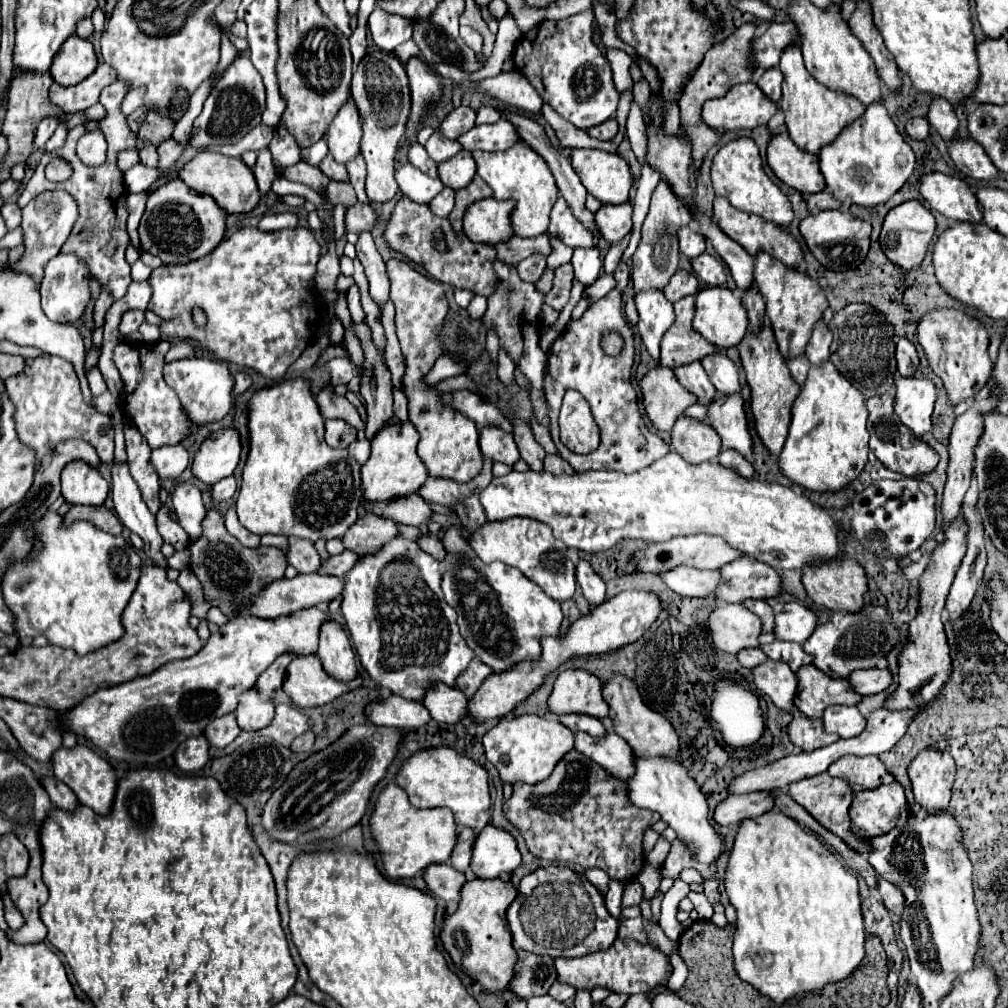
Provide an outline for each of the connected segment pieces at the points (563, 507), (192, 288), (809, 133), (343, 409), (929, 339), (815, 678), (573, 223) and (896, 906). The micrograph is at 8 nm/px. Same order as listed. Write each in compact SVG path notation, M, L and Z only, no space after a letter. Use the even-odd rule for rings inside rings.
M668 451L662 459L654 461L654 465L648 465L648 469L640 469L636 473L620 473L620 471L606 471L606 469L600 469L600 471L588 471L588 473L562 473L562 475L552 475L548 471L524 471L524 473L518 473L518 471L512 471L504 477L494 477L490 481L490 485L486 489L480 491L480 503L484 507L484 515L490 519L490 521L502 521L502 519L508 519L508 517L530 517L530 519L538 519L546 525L552 527L554 531L554 537L564 541L568 547L576 547L580 551L586 551L586 553L600 553L600 551L608 551L612 545L614 545L614 535L620 539L626 539L626 537L632 537L632 539L644 539L644 541L652 541L652 543L658 543L658 541L670 541L672 537L684 537L684 535L696 535L696 533L706 533L706 535L718 535L718 537L724 537L724 541L728 541L734 549L740 549L742 553L750 555L750 557L756 557L758 561L774 567L776 571L786 571L786 569L802 569L806 563L816 563L816 561L822 561L822 559L834 559L838 555L838 541L840 541L840 529L838 525L834 523L834 519L818 505L814 505L810 499L806 499L804 495L800 493L794 493L790 487L784 487L780 483L770 483L770 481L756 481L756 479L744 479L744 477L732 477L732 469L726 469L722 467L718 461L706 461L702 465L692 465L692 463L686 463L676 451Z
M244 227L236 231L230 239L222 241L210 255L190 261L186 265L162 265L152 271L152 299L148 309L160 317L166 317L166 323L160 325L162 337L168 339L194 339L194 343L210 349L218 359L236 363L238 367L250 367L260 371L266 379L280 381L286 369L300 357L306 349L312 321L322 319L322 305L316 301L314 291L314 269L320 259L320 245L312 231L304 227L280 229L274 233L262 233L256 227ZM200 307L206 313L206 327L198 329L190 311Z
M796 43L788 45L782 51L778 69L784 73L782 81L782 101L780 109L786 115L786 127L796 145L800 145L802 151L818 153L824 145L834 141L838 133L844 129L844 125L852 123L864 113L864 105L856 101L856 97L844 97L844 93L832 93L832 89L824 89L804 67L800 47Z
M330 385L324 387L318 393L316 403L318 403L320 413L324 415L324 419L344 419L346 423L350 423L356 429L362 429L364 427L364 423L360 419L360 413L356 411L356 407L346 397L336 395Z
M938 307L924 313L916 329L918 341L928 357L934 373L944 381L950 403L958 405L968 397L974 397L990 379L992 361L988 357L988 333L980 319L962 309Z
M814 665L798 669L796 707L806 717L822 717L824 709L832 705L858 705L862 695L856 693L848 679L832 679Z
M558 197L558 201L552 207L552 223L550 223L550 235L566 243L568 247L592 247L592 235L584 225L574 217L572 209L568 209L568 203L564 197Z
M880 879L878 881L878 893L882 895L886 909L890 909L896 915L900 915L904 911L904 895L900 893L900 889L896 889L896 885Z

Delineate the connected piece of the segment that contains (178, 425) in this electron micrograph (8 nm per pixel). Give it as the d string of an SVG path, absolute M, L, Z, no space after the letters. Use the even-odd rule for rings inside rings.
M160 339L154 345L154 349L150 345L132 347L126 341L120 341L114 347L114 357L112 357L124 384L120 394L123 412L136 425L136 429L148 439L151 449L178 444L198 431L198 427L194 427L192 421L188 421L188 415L184 415L176 393L166 385L162 377L162 367L166 363L164 355L170 347L172 347L172 341L168 339ZM144 347L146 347L146 353L142 355L140 349Z

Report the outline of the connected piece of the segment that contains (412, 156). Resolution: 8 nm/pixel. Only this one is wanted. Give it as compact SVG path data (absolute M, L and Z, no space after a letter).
M414 143L414 145L408 149L408 161L410 161L414 167L418 167L420 171L424 171L426 175L430 175L430 177L436 177L436 175L438 175L438 173L436 173L436 163L428 157L424 145L420 145L420 143Z

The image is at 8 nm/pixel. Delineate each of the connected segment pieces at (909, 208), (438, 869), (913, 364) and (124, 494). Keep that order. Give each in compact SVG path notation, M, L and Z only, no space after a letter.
M906 201L888 211L884 225L882 225L882 233L880 233L880 247L892 263L910 271L922 263L934 231L936 231L936 221L930 209L926 209L920 201Z
M436 863L426 867L424 881L428 889L444 901L460 901L460 889L466 883L466 877L464 873L452 869L452 865Z
M902 337L896 343L895 357L897 361L897 371L902 377L912 377L914 371L918 369L918 353L912 341Z
M114 461L110 475L112 475L112 499L118 519L122 521L124 527L128 527L132 533L144 539L146 543L144 551L152 559L152 563L168 569L168 561L160 553L164 541L156 529L156 515L150 513L150 509L144 505L144 499L140 495L140 489L136 487L136 481L128 471L128 465Z

